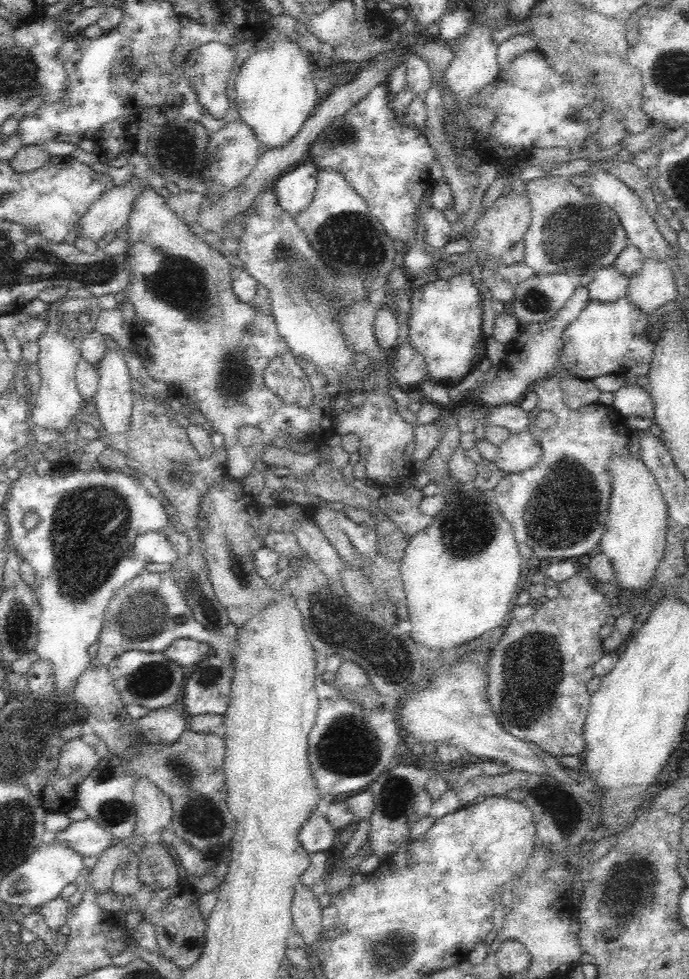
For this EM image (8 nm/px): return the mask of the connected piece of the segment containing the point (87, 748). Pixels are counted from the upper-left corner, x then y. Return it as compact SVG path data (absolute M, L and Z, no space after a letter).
M76 737L62 745L57 771L71 784L79 785L96 768L98 761L96 751L81 737Z

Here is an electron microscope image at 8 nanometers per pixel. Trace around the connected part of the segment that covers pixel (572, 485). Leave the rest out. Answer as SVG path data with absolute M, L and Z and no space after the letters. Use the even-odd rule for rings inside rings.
M558 376L541 381L532 390L537 393L538 402L527 412L527 428L540 443L541 457L530 468L519 473L506 473L498 481L493 490L496 506L504 520L513 528L517 543L528 544L536 552L536 558L578 558L598 547L601 536L605 533L605 520L612 494L612 471L608 464L614 456L628 456L628 440L632 430L626 424L627 417L618 412L613 404L598 402L582 406L578 410L568 408L562 400L563 390ZM541 410L550 410L557 416L554 426L547 430L541 430L534 424L536 415Z

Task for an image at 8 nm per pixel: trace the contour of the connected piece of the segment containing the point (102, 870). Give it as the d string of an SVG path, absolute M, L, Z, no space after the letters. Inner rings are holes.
M114 843L111 848L98 856L98 861L88 874L92 890L98 894L111 890L114 871L120 862L128 857L128 852L126 843Z

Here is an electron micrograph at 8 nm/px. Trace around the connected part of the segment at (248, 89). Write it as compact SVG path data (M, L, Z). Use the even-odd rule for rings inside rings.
M290 38L269 41L264 49L252 54L248 61L241 67L235 81L236 115L246 123L261 145L268 149L280 149L287 146L300 133L307 119L318 105L318 92L312 79L314 60L302 45Z

